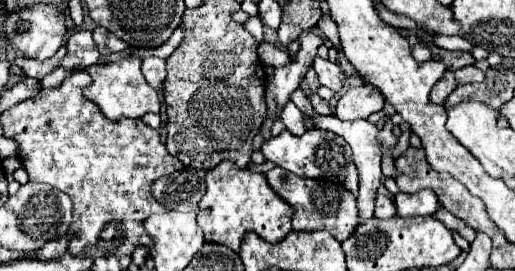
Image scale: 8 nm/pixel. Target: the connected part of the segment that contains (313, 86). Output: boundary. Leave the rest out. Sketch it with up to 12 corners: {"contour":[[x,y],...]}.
{"contour":[[308,70],[300,88],[310,96],[318,90],[314,70]]}

